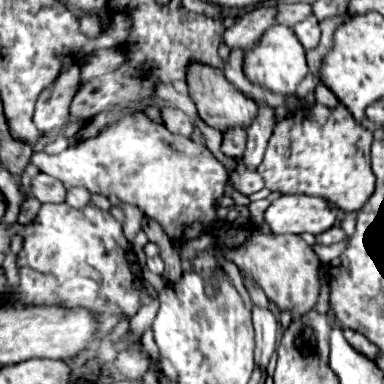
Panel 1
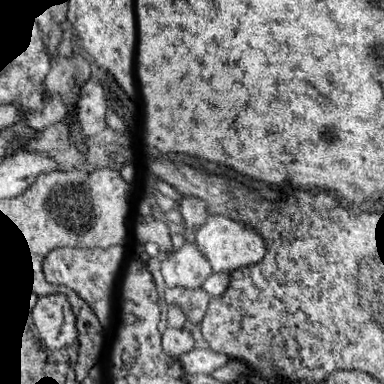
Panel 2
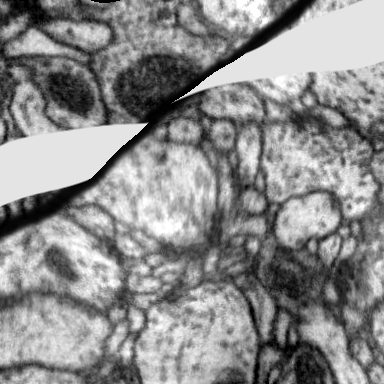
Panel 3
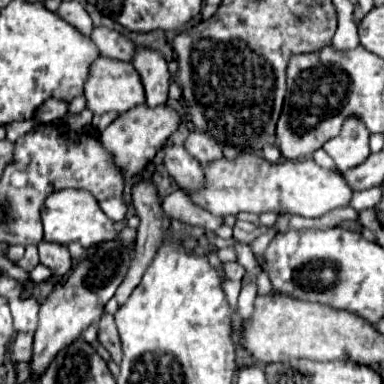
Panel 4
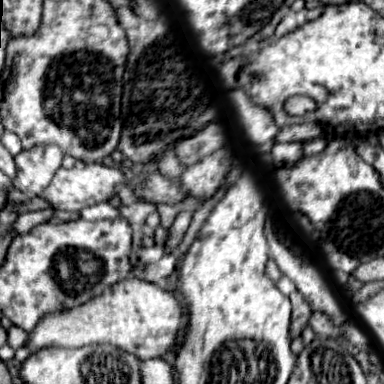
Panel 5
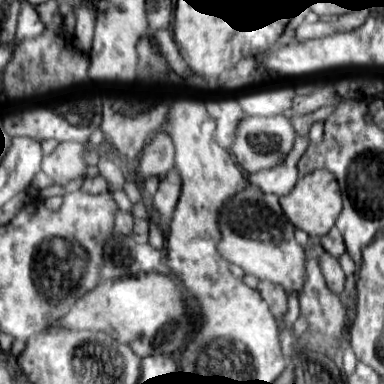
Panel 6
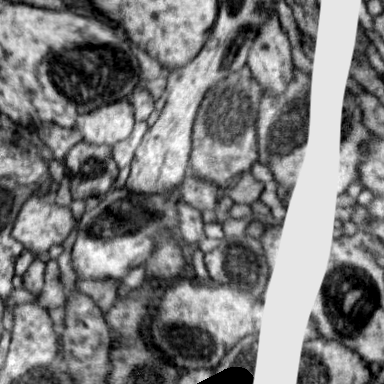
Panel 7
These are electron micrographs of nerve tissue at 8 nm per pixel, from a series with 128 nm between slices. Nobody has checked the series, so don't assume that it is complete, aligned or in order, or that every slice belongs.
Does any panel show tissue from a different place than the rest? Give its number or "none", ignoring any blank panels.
2

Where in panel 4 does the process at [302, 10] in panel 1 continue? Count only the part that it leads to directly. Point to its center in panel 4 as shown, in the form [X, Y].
[112, 45]

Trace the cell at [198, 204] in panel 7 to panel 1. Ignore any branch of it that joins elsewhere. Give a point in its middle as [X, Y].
[177, 122]

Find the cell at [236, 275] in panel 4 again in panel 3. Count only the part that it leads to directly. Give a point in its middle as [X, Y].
[138, 284]

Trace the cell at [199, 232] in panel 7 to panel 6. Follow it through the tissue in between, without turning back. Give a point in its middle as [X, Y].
[168, 195]

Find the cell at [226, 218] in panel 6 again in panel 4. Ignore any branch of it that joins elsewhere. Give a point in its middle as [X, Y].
[67, 312]

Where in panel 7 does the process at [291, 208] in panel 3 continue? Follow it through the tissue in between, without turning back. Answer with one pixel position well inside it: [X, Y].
[38, 225]

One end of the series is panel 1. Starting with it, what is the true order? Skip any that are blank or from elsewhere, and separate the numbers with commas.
1, 3, 4, 5, 6, 7

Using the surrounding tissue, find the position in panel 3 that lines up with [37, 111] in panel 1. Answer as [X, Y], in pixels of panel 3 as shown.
[50, 101]

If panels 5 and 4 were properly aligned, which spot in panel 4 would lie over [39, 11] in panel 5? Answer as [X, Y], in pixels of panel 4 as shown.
[364, 24]

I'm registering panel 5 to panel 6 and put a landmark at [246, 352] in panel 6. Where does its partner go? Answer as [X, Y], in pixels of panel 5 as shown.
[265, 356]

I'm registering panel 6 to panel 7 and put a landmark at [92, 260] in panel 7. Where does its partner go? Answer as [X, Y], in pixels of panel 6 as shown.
[266, 249]

